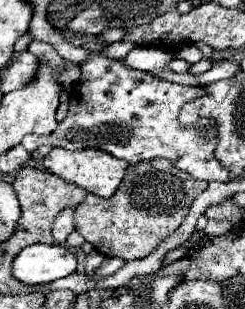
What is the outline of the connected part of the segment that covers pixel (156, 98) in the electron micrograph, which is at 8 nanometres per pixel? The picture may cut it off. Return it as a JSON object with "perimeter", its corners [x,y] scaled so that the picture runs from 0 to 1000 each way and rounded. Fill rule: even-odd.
{"perimeter":[[[380,113],[347,120],[347,159],[388,165],[347,204],[331,204],[331,256],[290,294],[290,333],[273,379],[241,398],[224,430],[184,443],[118,437],[86,469],[135,495],[159,469],[265,476],[265,482],[347,482],[396,476],[453,495],[478,515],[510,515],[527,534],[665,508],[690,515],[731,547],[837,586],[935,586],[935,553],[878,515],[869,463],[829,463],[820,411],[845,398],[820,385],[804,417],[731,411],[731,353],[820,307],[812,282],[755,282],[641,256],[584,230],[527,223],[502,191],[461,197],[420,172],[396,172],[420,146],[380,133]]]}

